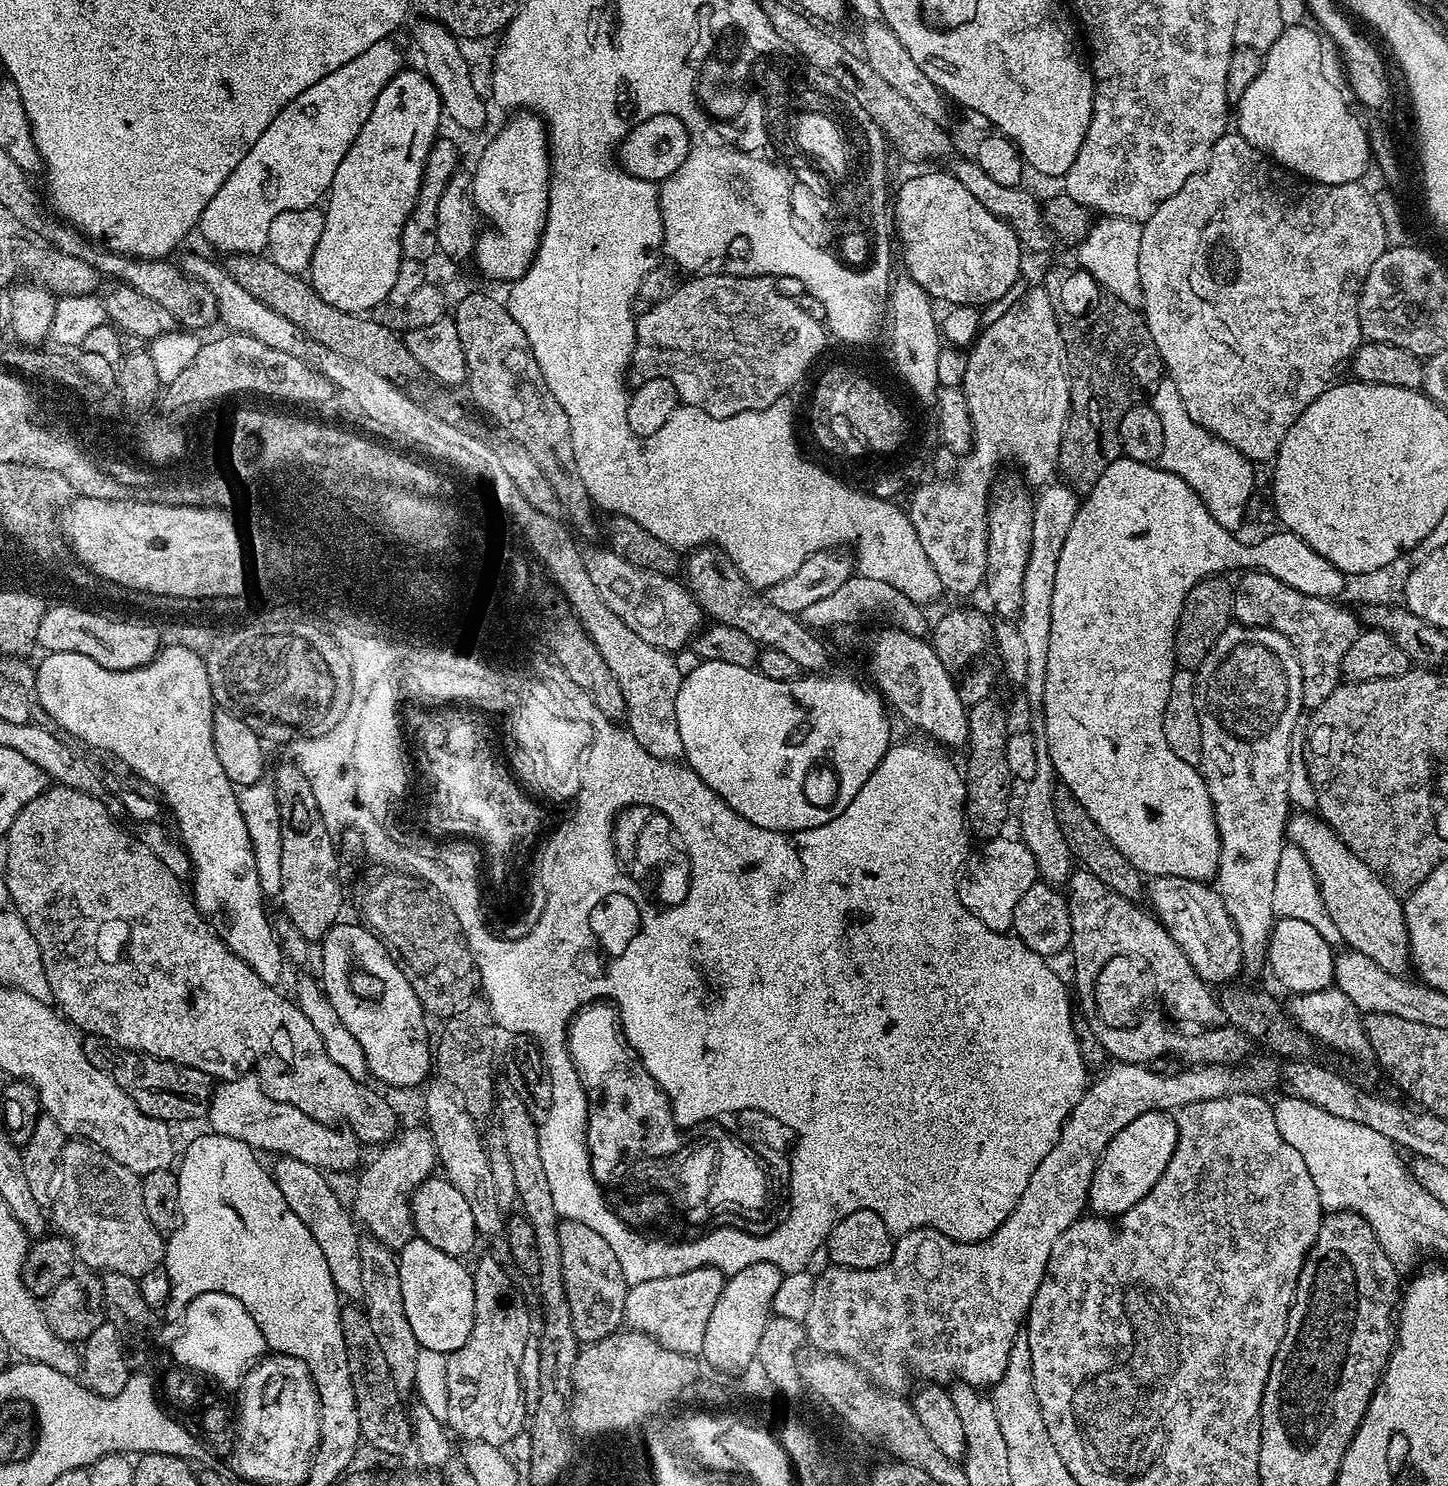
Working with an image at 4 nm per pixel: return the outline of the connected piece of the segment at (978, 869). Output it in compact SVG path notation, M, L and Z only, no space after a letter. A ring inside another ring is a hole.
M992 838L981 843L984 845L980 852L973 851L965 859L958 869L956 893L962 906L966 906L966 910L978 918L978 922L990 926L990 930L995 932L1007 933L1012 927L1014 906L1018 906L1018 898L1022 898L1022 894L1026 894L1026 890L1037 883L1038 877L1036 863L1024 841L1019 838L1002 839Z

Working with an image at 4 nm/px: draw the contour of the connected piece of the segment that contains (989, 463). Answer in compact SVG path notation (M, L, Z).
M1036 286L1025 294L1021 300L1016 300L992 325L985 327L979 333L970 351L967 353L965 378L962 385L962 395L964 405L968 407L968 416L972 419L972 446L967 452L963 453L960 465L956 468L956 480L937 481L928 486L922 486L911 493L912 499L907 503L910 508L910 522L914 530L918 532L918 542L922 542L922 550L926 550L926 558L930 558L930 566L934 566L934 574L938 574L938 582L942 582L944 592L950 594L953 592L956 596L968 596L977 587L983 585L984 575L986 574L986 542L988 541L988 506L990 503L990 491L988 487L992 484L992 475L996 472L996 467L1003 460L1013 460L1018 467L1024 471L1024 476L1032 484L1044 486L1053 479L1054 473L1058 468L1060 459L1060 443L1064 437L1064 427L1068 421L1068 403L1070 402L1070 390L1068 389L1068 374L1064 366L1064 343L1062 334L1058 330L1058 322L1054 314L1054 306L1050 306L1050 298L1042 286Z

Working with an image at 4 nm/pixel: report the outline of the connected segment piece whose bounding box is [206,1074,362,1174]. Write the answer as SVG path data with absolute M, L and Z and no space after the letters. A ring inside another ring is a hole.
M251 1074L238 1080L217 1083L213 1087L206 1120L212 1123L211 1131L217 1132L219 1136L238 1138L261 1153L276 1152L275 1154L280 1156L298 1158L298 1162L306 1162L328 1174L348 1172L351 1168L361 1167L362 1145L360 1139L350 1129L323 1124L302 1114L302 1110L286 1102L270 1098L264 1093L260 1079Z

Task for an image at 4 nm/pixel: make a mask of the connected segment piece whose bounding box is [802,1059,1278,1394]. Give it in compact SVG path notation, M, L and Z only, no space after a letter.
M1275 1059L1272 1060L1256 1060L1253 1064L1245 1063L1243 1066L1233 1068L1227 1064L1188 1066L1183 1069L1185 1072L1172 1072L1169 1076L1164 1072L1155 1072L1155 1067L1152 1066L1126 1064L1123 1062L1109 1063L1097 1075L1101 1076L1097 1080L1095 1077L1089 1083L1088 1087L1085 1088L1082 1098L1078 1102L1078 1106L1074 1106L1074 1110L1068 1115L1068 1121L1062 1126L1058 1142L1054 1142L1050 1154L1046 1154L1046 1158L1042 1158L1042 1162L1038 1162L1034 1174L1030 1174L1030 1182L1026 1182L1026 1190L1022 1190L1022 1194L1018 1198L1015 1210L1008 1214L1002 1222L1002 1226L998 1226L998 1230L993 1236L988 1237L986 1240L979 1240L976 1244L960 1244L958 1241L950 1239L946 1234L942 1234L933 1228L915 1228L913 1232L903 1233L893 1243L892 1257L882 1266L878 1266L877 1268L837 1268L835 1266L828 1266L828 1269L824 1273L819 1273L816 1276L814 1302L810 1302L810 1314L806 1314L806 1318L802 1322L807 1343L813 1349L820 1352L828 1352L831 1355L841 1356L843 1359L849 1360L850 1363L859 1367L873 1384L888 1393L903 1393L903 1388L907 1386L912 1372L916 1376L921 1376L921 1381L935 1382L941 1386L947 1385L949 1383L947 1380L953 1379L952 1381L957 1380L959 1383L969 1384L971 1388L977 1390L991 1389L1000 1381L1002 1374L1006 1372L1006 1366L1010 1358L1010 1350L1016 1339L1021 1335L1022 1325L1028 1319L1028 1311L1034 1302L1034 1294L1038 1290L1038 1286L1042 1286L1042 1278L1046 1274L1046 1262L1050 1262L1050 1250L1054 1250L1054 1242L1058 1242L1061 1234L1074 1221L1081 1219L1085 1215L1086 1209L1088 1208L1088 1191L1090 1190L1090 1182L1094 1178L1094 1170L1098 1166L1098 1162L1102 1158L1106 1146L1110 1146L1114 1134L1118 1134L1118 1130L1130 1126L1130 1122L1134 1122L1134 1118L1138 1118L1147 1112L1179 1110L1185 1108L1190 1102L1200 1102L1202 1100L1209 1100L1210 1098L1222 1098L1229 1096L1231 1092L1268 1094L1268 1091L1276 1084L1276 1076L1278 1080L1278 1064L1276 1068L1275 1062L1277 1063L1277 1061Z

